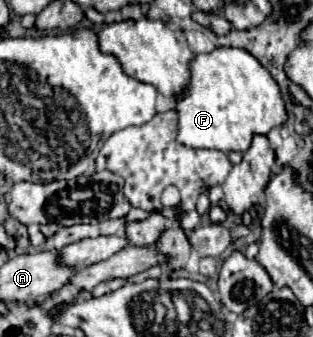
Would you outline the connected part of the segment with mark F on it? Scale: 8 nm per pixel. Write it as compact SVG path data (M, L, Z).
M224 46L192 58L190 82L184 94L178 94L172 110L178 114L176 140L180 144L222 152L244 152L250 146L250 136L268 134L270 128L286 122L284 100L270 72L250 52Z

